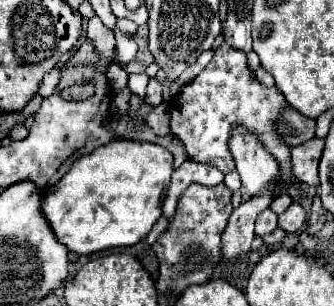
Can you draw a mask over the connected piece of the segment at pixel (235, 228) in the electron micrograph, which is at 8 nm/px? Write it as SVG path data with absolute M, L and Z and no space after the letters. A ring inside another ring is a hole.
M261 192L261 196L251 196L251 200L243 202L239 208L233 210L229 216L229 224L223 232L223 260L231 260L243 252L249 252L253 242L253 226L259 212L269 208L273 198L269 192Z

